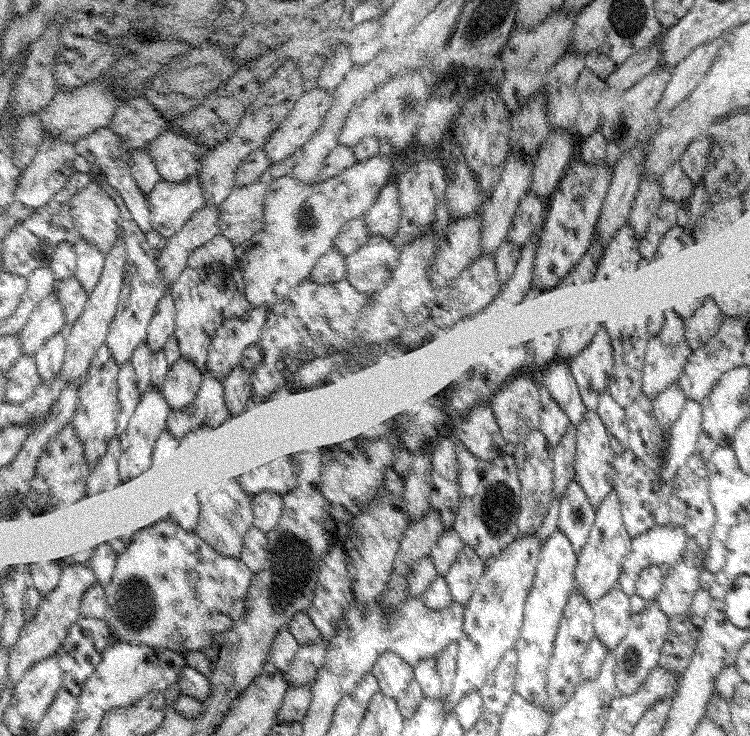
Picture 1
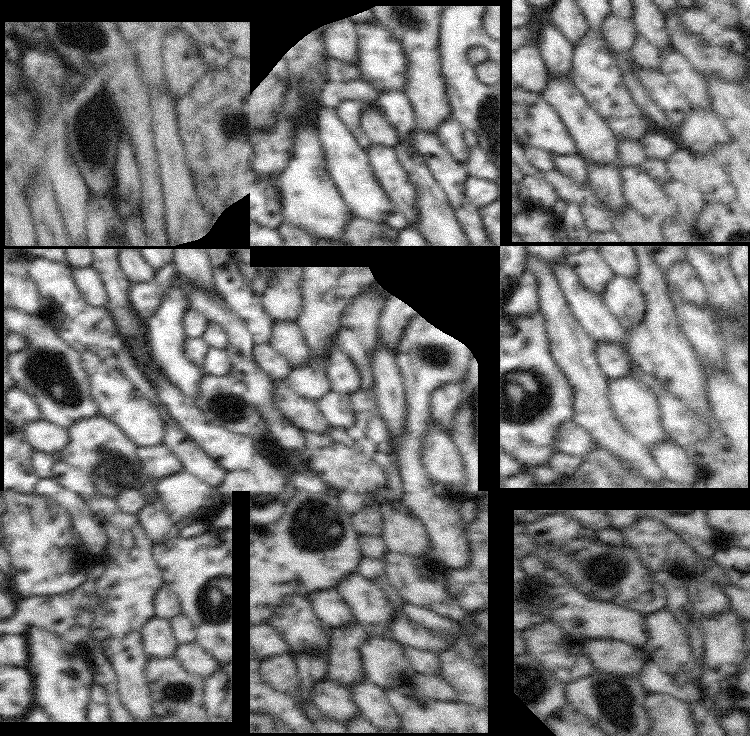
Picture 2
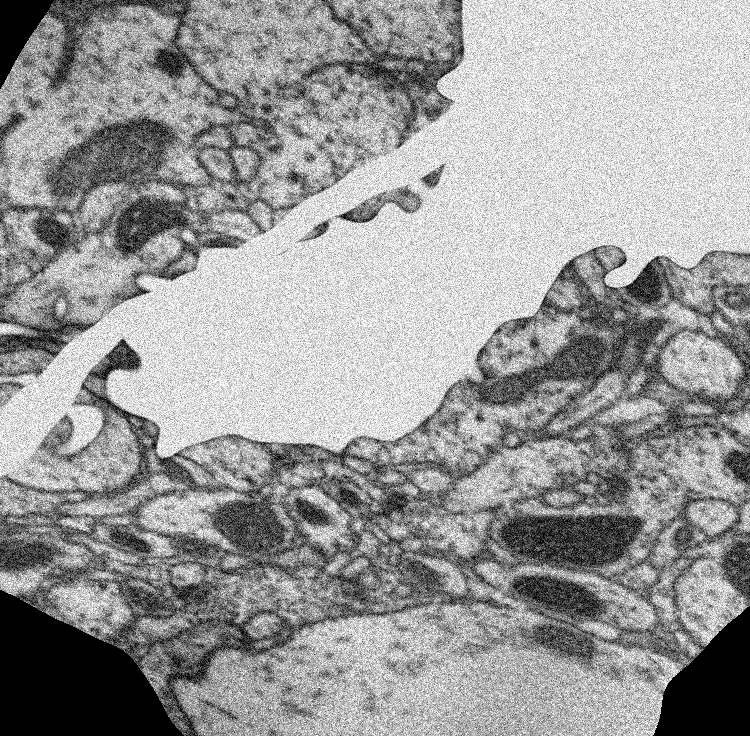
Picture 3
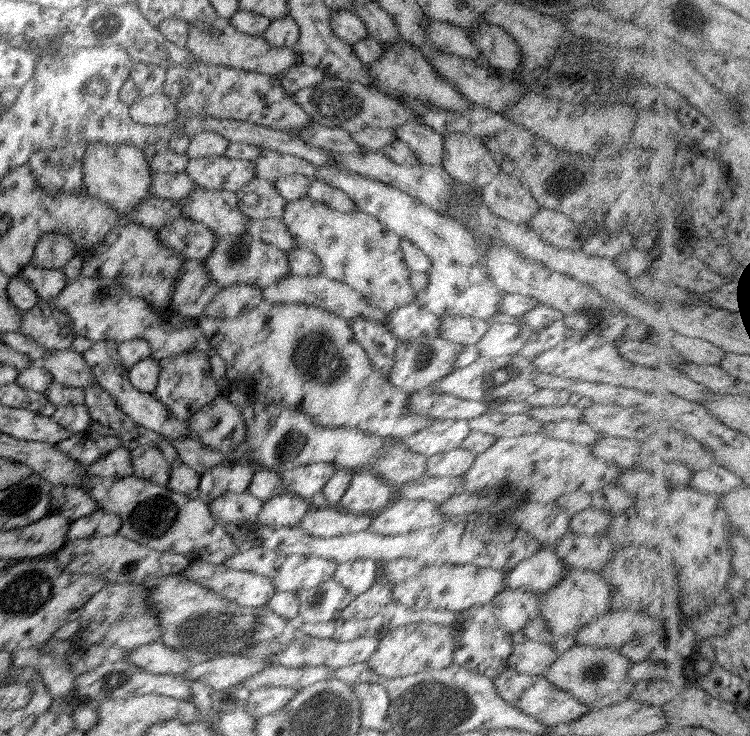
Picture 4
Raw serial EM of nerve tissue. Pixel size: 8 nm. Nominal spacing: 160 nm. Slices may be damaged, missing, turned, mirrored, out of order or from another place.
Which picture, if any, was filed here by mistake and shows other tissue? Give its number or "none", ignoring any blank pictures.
3

